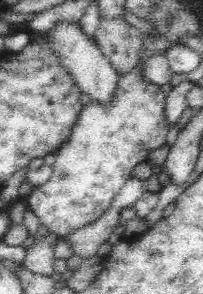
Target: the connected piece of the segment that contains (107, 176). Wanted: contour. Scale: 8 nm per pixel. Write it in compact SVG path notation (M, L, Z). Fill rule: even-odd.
M144 39L142 42L142 56L140 56L140 64L130 72L130 74L126 74L126 76L120 76L118 78L118 90L116 90L116 96L114 96L114 100L110 102L110 104L96 104L93 100L90 100L89 103L84 103L82 108L82 112L80 112L80 116L78 116L78 120L76 124L74 124L73 134L71 138L60 146L60 149L56 151L56 163L53 165L53 174L50 180L41 186L38 186L36 190L32 190L31 194L28 194L28 198L23 198L22 200L26 203L25 207L27 210L30 210L42 227L47 228L54 236L57 238L70 236L70 234L74 234L82 228L82 226L86 226L88 224L92 224L92 222L98 221L106 212L106 210L110 209L113 206L114 200L119 196L119 190L124 187L124 184L132 178L132 170L134 170L134 166L138 166L140 162L144 162L147 156L151 151L157 150L165 146L166 135L169 132L169 126L166 122L166 117L164 116L164 107L165 107L165 96L164 92L160 89L160 86L156 86L155 84L147 84L147 82L143 82L141 80L141 62L150 54L155 53L156 51L164 51L173 44L170 41L166 41L166 39Z

